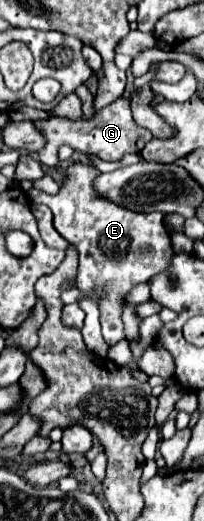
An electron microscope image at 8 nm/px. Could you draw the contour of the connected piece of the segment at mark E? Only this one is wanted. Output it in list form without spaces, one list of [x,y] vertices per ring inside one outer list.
[[[69,163],[63,171],[61,179],[61,189],[57,195],[47,195],[35,187],[27,191],[31,203],[43,203],[53,211],[55,219],[55,229],[63,239],[67,239],[75,249],[79,251],[79,269],[77,269],[77,287],[83,291],[83,295],[93,297],[97,291],[103,295],[97,299],[99,311],[101,311],[101,329],[103,329],[103,339],[107,345],[115,345],[117,341],[123,339],[123,321],[121,321],[121,311],[125,307],[123,299],[127,299],[127,291],[139,283],[149,283],[151,277],[157,273],[165,271],[171,265],[171,259],[175,255],[171,247],[171,239],[167,237],[167,229],[163,227],[163,213],[135,213],[127,211],[125,207],[119,207],[117,203],[111,203],[109,199],[103,199],[95,187],[93,181],[99,177],[99,169],[87,163]]]

